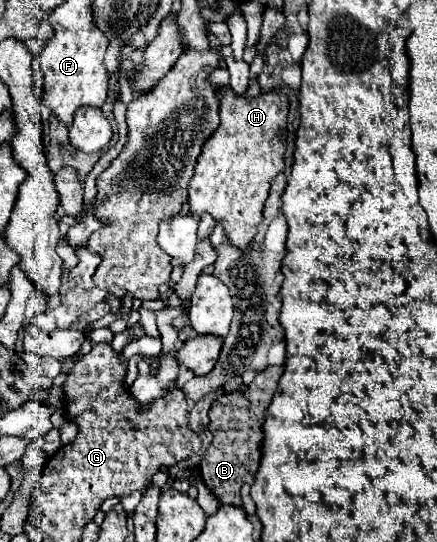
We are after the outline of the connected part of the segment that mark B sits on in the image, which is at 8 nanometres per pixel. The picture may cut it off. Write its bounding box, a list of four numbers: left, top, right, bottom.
[199,365,283,505]

